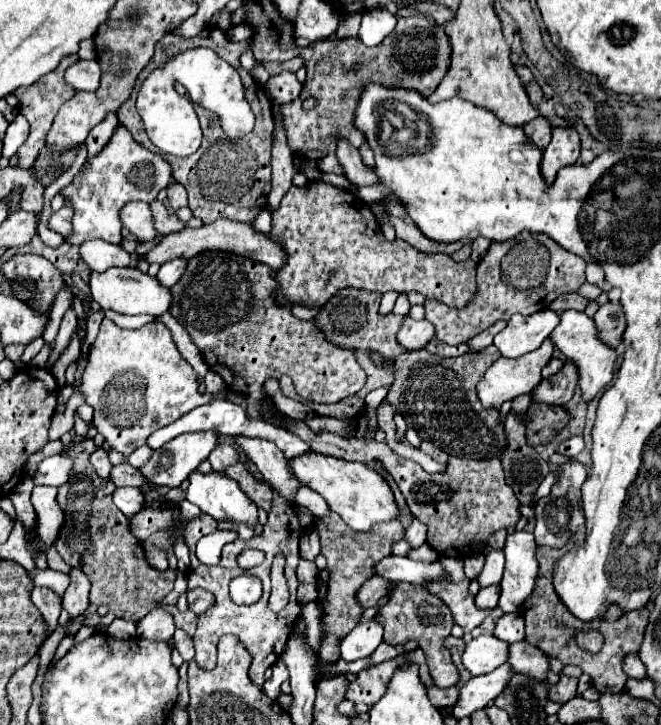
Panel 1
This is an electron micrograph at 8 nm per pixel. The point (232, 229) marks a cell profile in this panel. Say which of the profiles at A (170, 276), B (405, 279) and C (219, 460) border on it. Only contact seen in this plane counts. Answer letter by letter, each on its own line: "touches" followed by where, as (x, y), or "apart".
A: touches (174, 258)
B: touches (282, 249)
C: apart

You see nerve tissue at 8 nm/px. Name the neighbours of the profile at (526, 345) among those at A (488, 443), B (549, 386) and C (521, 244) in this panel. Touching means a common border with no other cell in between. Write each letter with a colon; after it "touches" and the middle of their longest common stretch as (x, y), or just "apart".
A: touches (497, 349)
B: apart
C: touches (527, 315)

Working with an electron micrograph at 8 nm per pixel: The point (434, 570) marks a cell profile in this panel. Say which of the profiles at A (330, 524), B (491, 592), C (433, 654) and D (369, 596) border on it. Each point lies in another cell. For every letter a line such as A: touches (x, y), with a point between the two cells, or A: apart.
A: touches (379, 561)
B: apart
C: touches (410, 582)
D: touches (382, 577)

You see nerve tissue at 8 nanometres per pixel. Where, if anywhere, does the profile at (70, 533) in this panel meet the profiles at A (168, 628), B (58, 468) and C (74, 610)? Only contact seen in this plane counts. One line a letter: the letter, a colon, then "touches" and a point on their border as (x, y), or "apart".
A: touches (146, 614)
B: touches (71, 468)
C: touches (88, 579)

